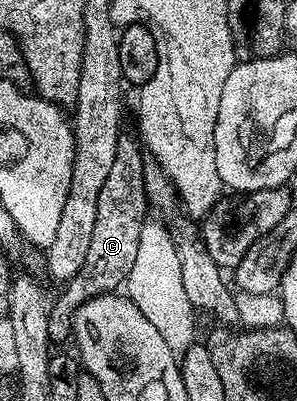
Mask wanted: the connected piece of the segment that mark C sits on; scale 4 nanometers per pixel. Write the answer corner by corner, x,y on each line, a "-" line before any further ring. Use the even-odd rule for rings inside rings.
121,132
117,152
114,155
113,166
109,170
102,190
98,193
97,212
94,217
93,234
90,237
89,250
86,252
82,267
74,277
61,288
62,293
53,300
48,311
48,340
68,341
72,332
73,315
78,308
87,300
92,300
96,296
109,295
117,292
128,279
130,270
134,267
135,258
138,253
138,240
141,237
141,229
145,222
144,213
148,210
147,191
145,189
145,169
146,162
141,142
128,132

